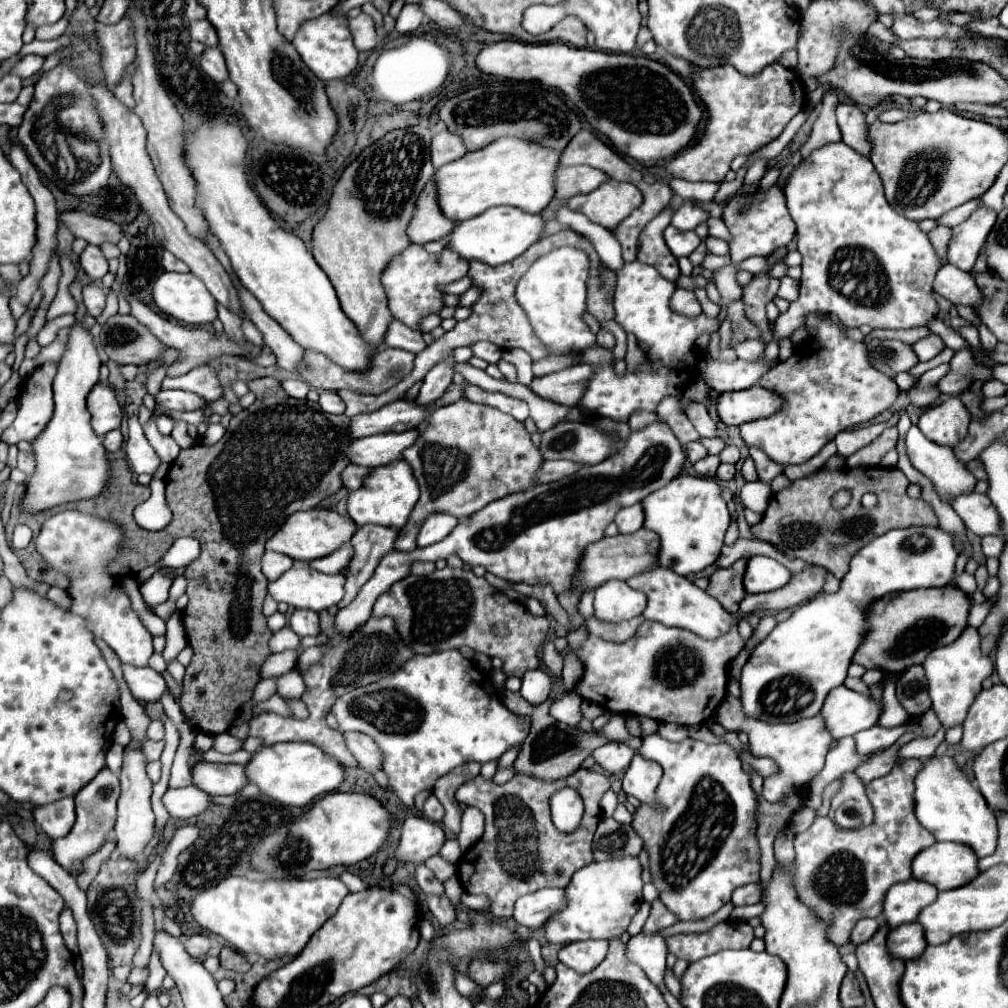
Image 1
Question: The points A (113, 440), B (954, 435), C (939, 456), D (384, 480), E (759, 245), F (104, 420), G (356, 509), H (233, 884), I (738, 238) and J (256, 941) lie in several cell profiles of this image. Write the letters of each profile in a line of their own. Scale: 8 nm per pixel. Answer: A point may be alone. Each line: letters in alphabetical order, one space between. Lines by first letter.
A
B
C
D G
E I
F
H J

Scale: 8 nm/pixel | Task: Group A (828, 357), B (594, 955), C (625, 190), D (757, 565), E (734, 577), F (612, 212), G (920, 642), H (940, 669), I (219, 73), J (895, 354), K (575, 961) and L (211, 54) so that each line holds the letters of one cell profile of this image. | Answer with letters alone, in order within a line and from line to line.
A
B K
C F
D
E
G
H
I L
J

